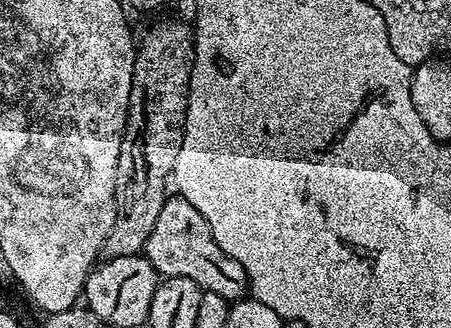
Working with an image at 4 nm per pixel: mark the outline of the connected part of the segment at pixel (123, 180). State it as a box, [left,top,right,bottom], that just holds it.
[103,20,194,257]

